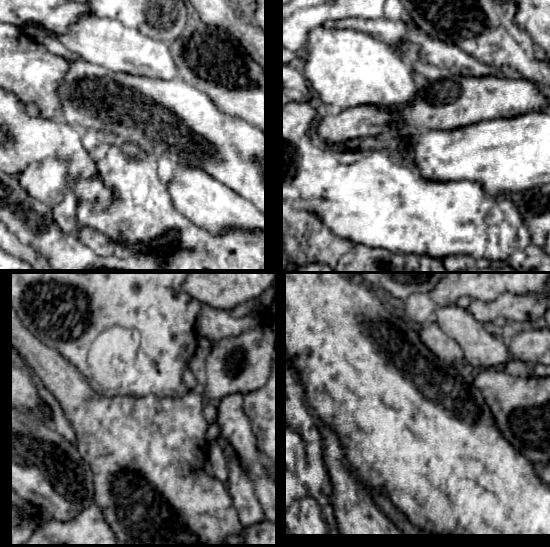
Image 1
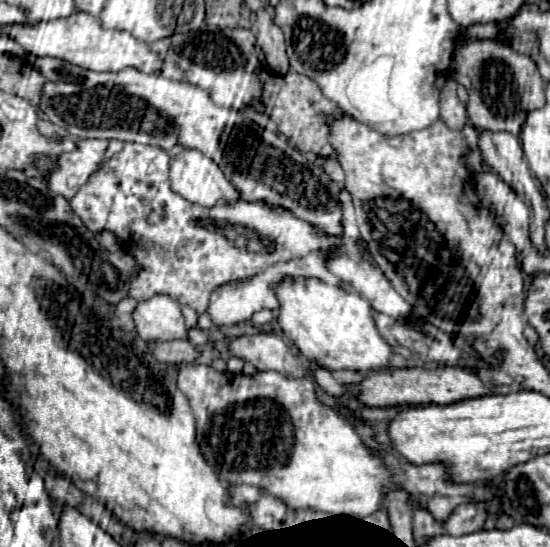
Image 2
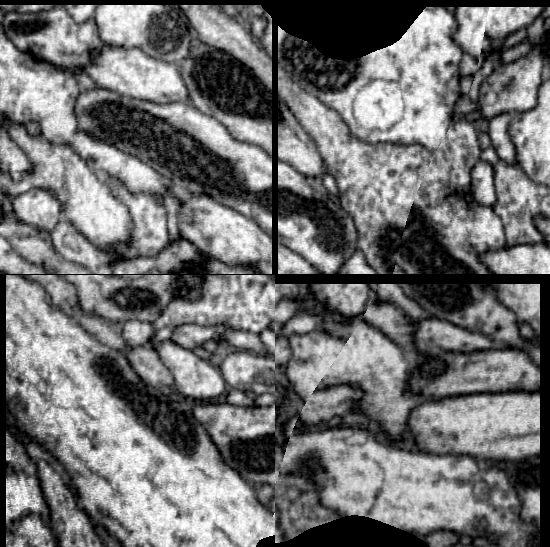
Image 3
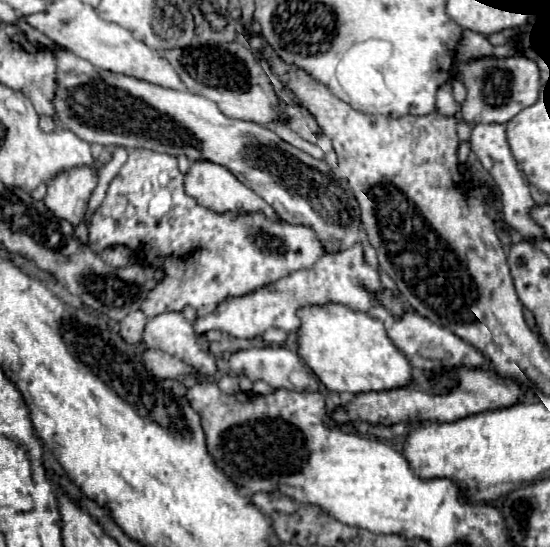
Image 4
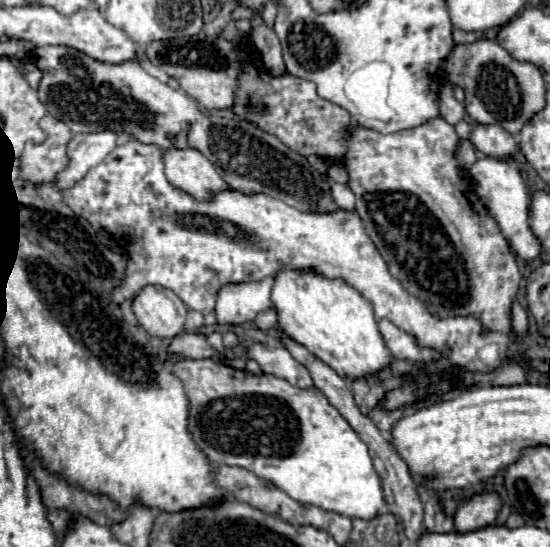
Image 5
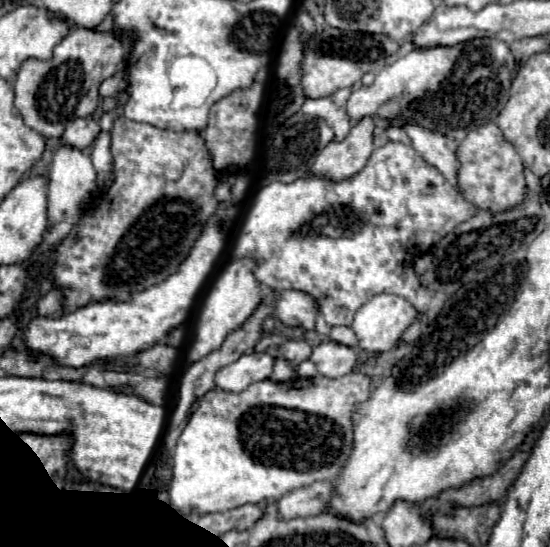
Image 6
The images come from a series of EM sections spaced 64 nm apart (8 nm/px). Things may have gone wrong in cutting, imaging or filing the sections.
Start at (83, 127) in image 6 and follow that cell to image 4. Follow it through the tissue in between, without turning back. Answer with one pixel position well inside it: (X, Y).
(489, 141)

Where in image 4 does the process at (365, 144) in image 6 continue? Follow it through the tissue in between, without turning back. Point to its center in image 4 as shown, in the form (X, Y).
(214, 186)

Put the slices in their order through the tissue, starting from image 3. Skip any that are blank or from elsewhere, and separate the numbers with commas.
3, 1, 4, 2, 5, 6

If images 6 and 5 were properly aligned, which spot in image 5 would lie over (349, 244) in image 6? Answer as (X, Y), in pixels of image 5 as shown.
(178, 237)

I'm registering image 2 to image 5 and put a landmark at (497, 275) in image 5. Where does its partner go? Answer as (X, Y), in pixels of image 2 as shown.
(502, 291)

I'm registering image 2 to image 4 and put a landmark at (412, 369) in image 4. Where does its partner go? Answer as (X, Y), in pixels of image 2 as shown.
(400, 357)

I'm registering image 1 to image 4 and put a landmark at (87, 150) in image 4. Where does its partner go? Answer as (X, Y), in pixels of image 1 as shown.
(72, 137)

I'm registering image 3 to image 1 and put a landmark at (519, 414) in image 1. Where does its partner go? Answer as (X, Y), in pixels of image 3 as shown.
(234, 440)

